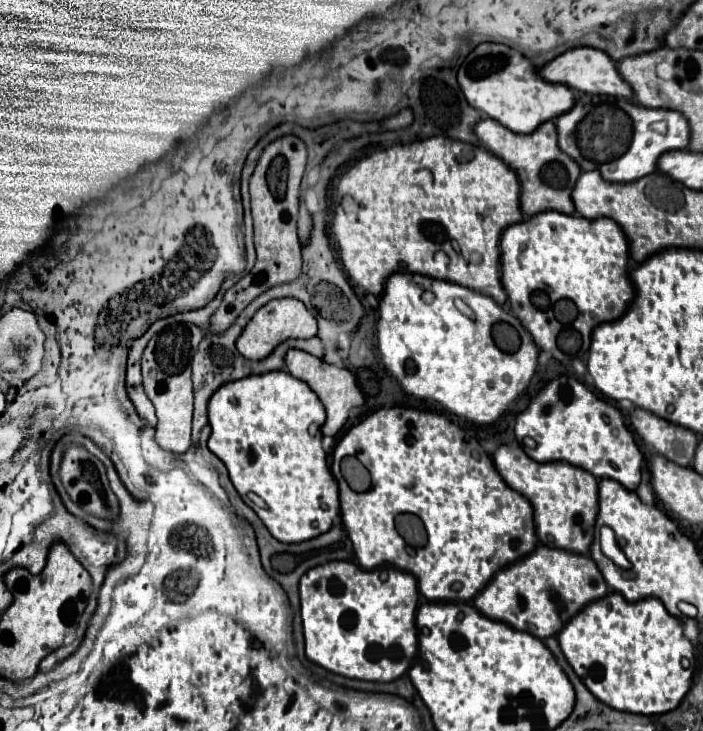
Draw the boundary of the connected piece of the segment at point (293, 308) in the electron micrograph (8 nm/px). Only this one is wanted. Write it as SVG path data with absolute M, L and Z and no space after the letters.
M283 298L283 300L271 300L263 308L257 310L257 314L251 318L251 322L243 328L237 350L249 358L249 360L263 360L273 352L273 348L279 342L285 342L289 338L313 338L317 334L317 320L309 314L309 310L303 306L301 300L295 298Z

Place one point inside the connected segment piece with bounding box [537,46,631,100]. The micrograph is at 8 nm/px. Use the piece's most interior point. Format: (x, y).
(589, 70)

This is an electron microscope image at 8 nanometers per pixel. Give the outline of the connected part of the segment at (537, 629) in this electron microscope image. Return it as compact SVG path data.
M539 544L519 562L499 570L481 594L473 598L473 606L491 620L501 620L515 630L545 640L555 636L583 606L603 598L605 594L607 582L601 578L601 572L589 556Z

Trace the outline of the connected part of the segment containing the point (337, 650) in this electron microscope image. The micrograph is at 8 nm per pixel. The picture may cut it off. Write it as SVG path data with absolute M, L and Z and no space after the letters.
M329 562L307 570L299 582L301 618L307 658L335 674L369 680L369 682L391 682L409 670L417 656L415 636L415 610L419 602L417 582L413 574L401 572L393 566L363 570L353 562Z

